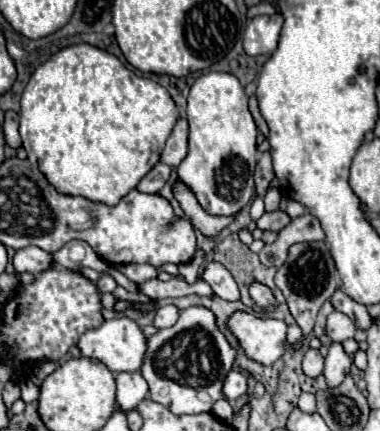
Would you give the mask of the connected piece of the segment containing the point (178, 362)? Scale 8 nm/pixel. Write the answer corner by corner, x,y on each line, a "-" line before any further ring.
193,306
183,310
173,326
165,330
157,330
153,336
147,338
147,350
145,350
141,374
149,384
149,398
153,402
167,406
173,414
199,414
199,412
209,412
213,402
223,398
221,386
227,372
233,366
233,360
235,360
235,348
231,348
223,332
215,328
213,312
209,312
207,308

